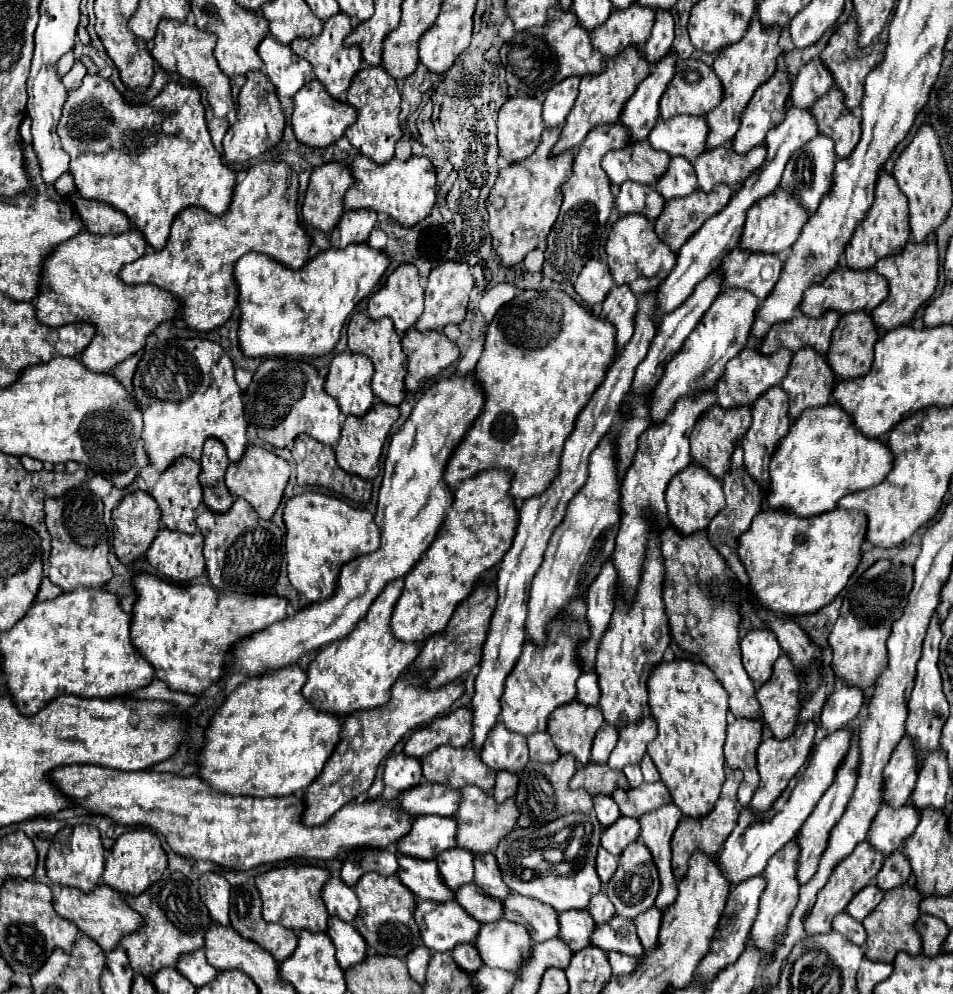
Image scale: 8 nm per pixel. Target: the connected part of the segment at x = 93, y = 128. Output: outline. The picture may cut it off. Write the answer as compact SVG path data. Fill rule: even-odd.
M86 75L86 77L84 77L84 81L82 81L82 87L78 87L78 89L74 89L74 91L70 91L70 93L68 93L68 99L66 99L66 103L64 103L64 109L62 109L62 117L60 117L60 123L58 123L58 137L60 137L60 143L62 143L62 149L64 149L64 151L66 151L66 153L68 153L68 155L70 155L70 171L72 171L72 175L74 175L74 183L76 183L76 189L78 189L78 193L80 193L80 195L82 195L82 197L86 197L86 199L94 199L94 201L102 201L102 203L108 203L108 205L112 205L112 207L116 207L116 209L118 209L118 211L122 211L122 213L124 213L124 215L126 215L126 217L128 217L128 219L130 219L130 223L132 223L132 225L134 225L134 227L136 227L136 229L140 229L140 231L142 231L142 233L144 233L144 237L146 237L146 241L148 241L148 243L150 243L150 245L152 245L152 247L154 247L154 249L156 249L156 251L160 251L160 249L164 249L164 245L166 245L166 241L168 241L168 233L170 233L170 225L172 225L172 221L174 221L174 217L176 217L176 215L178 215L178 213L180 213L180 211L182 211L182 209L186 209L186 207L190 207L190 205L196 205L196 207L202 207L202 209L206 209L206 211L210 211L210 213L214 213L214 215L222 215L222 213L226 213L226 211L228 211L228 207L230 207L230 201L232 201L232 191L234 191L234 185L236 185L236 179L234 179L234 171L230 171L230 167L226 167L226 165L224 165L224 163L222 163L222 157L220 157L220 153L218 153L218 151L216 151L216 149L214 149L214 145L212 145L212 141L210 141L210 133L208 133L208 129L206 129L206 119L204 119L204 105L202 105L202 101L200 101L200 93L198 93L198 89L196 89L196 87L188 87L188 85L182 85L182 83L176 83L176 81L170 81L170 83L168 83L168 85L166 85L166 87L164 87L164 89L162 89L162 91L160 91L160 93L158 93L158 95L156 95L156 97L154 97L154 99L152 99L152 101L148 101L148 103L140 103L140 101L128 101L128 99L126 99L126 97L124 97L124 95L122 95L122 93L120 93L120 91L118 91L118 89L116 89L116 87L114 87L114 85L112 85L112 81L108 81L108 79L102 79L102 77L100 77L100 75ZM152 125L156 125L156 126L155 126L155 127L154 127L154 129L153 129L153 131L152 131L152 132L150 132L150 133L147 133L147 134L145 134L145 135L144 135L144 143L145 143L145 144L146 144L146 145L144 145L144 147L140 147L140 149L136 149L136 153L134 153L134 155L132 155L132 153L128 153L128 151L126 151L126 147L124 147L124 145L122 145L122 139L124 139L124 135L128 135L128 133L140 133L140 131L144 131L144 129L150 129L150 127L152 127Z

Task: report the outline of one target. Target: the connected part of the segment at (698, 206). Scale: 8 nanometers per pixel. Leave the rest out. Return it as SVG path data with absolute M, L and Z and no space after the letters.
M714 185L714 189L710 193L704 193L704 191L698 189L698 191L694 191L688 197L670 199L670 201L666 201L666 207L664 207L662 215L654 221L654 231L658 233L658 237L662 239L662 243L666 243L676 253L690 239L690 235L694 235L704 225L704 221L708 221L712 215L716 215L718 211L722 211L722 207L726 207L726 203L730 201L730 197L732 197L730 187L726 187L726 185Z

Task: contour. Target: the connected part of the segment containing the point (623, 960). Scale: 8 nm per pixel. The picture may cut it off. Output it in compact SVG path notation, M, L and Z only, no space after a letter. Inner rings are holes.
M608 953L608 957L610 957L614 975L630 975L638 965L636 959L630 959L628 955L622 955L622 953Z

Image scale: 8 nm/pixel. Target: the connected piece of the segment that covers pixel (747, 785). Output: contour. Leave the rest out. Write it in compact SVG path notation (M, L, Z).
M736 719L728 725L728 735L724 743L724 759L730 769L742 769L744 779L738 787L738 803L746 807L758 787L756 771L756 749L762 741L762 723L754 719Z

